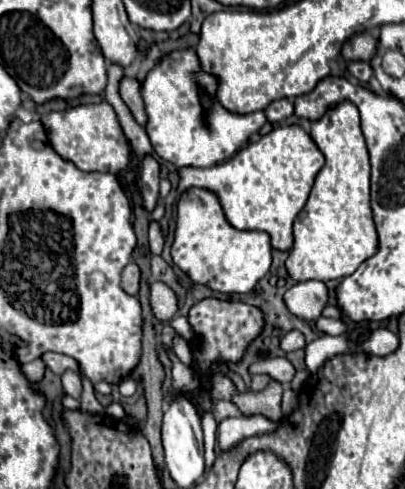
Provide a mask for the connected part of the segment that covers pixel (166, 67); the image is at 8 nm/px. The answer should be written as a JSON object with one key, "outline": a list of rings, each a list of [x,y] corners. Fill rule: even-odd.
{"outline":[[[172,51],[162,57],[162,61],[148,73],[142,97],[148,111],[148,125],[146,131],[150,135],[152,147],[156,155],[174,163],[176,167],[192,165],[192,167],[210,167],[230,159],[238,149],[242,149],[252,133],[256,133],[264,123],[264,111],[248,113],[248,115],[234,115],[222,109],[218,103],[212,105],[208,113],[208,123],[204,121],[204,111],[198,101],[198,87],[206,87],[208,93],[214,95],[216,79],[208,73],[202,73],[198,65],[196,53],[190,51]]]}

